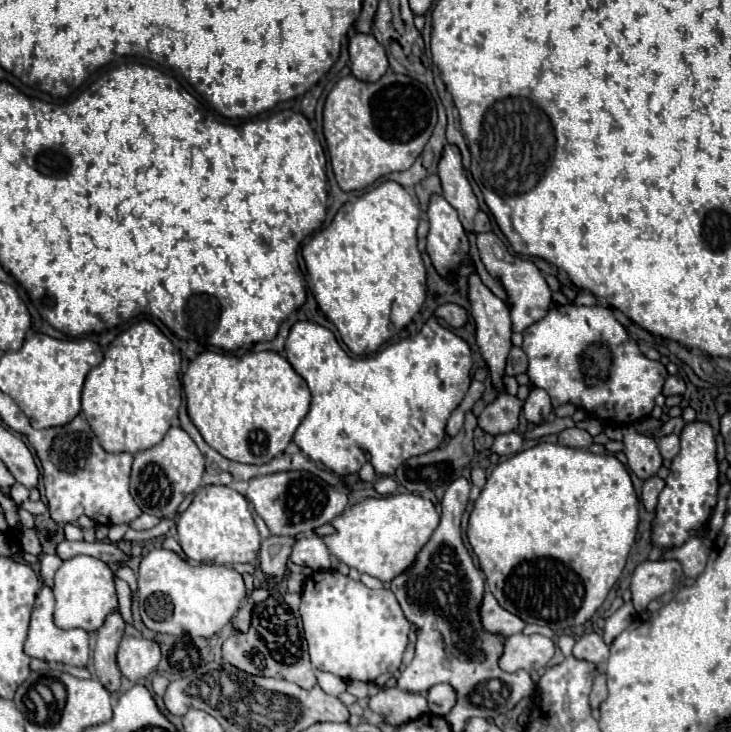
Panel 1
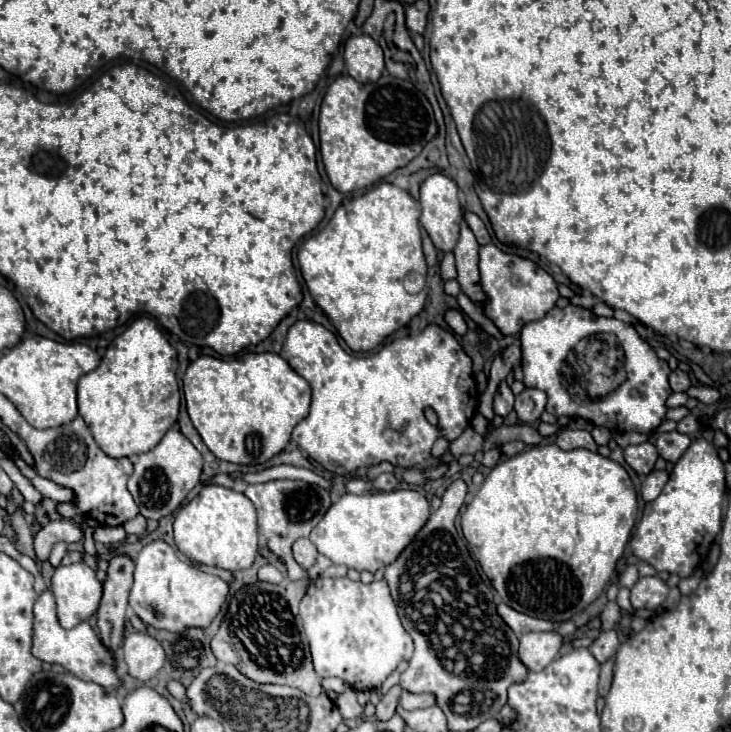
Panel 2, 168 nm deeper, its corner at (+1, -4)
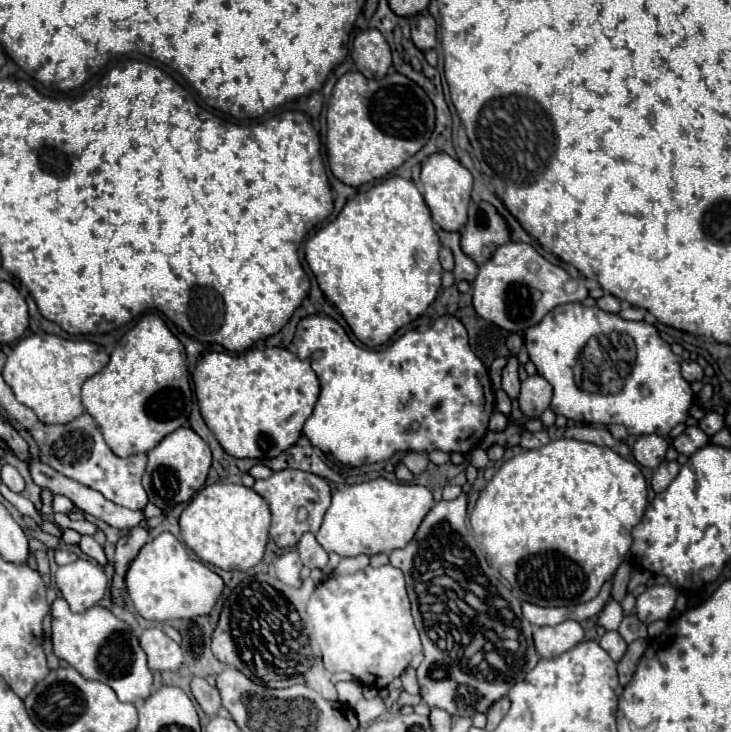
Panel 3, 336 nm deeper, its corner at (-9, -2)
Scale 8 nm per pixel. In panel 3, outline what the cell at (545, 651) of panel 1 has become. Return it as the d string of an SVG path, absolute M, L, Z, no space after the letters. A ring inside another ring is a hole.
M571 619L559 623L555 627L537 627L533 631L537 653L545 659L557 657L557 655L569 651L583 639L583 635L585 635L585 631L583 631L581 623L571 621Z

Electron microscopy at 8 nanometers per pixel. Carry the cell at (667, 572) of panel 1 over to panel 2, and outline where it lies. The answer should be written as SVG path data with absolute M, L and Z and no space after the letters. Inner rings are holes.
M641 577L631 589L631 605L635 609L657 609L669 593L669 587L659 577Z

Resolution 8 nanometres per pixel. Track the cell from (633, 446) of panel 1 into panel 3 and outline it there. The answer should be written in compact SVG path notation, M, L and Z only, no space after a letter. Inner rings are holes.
M645 435L639 437L633 445L633 457L637 464L643 467L659 467L659 463L665 459L667 441L659 435Z

